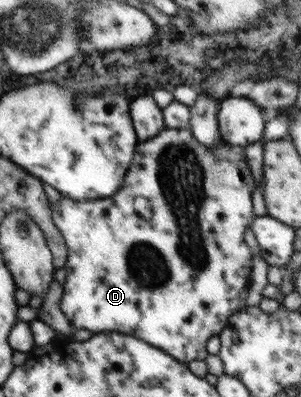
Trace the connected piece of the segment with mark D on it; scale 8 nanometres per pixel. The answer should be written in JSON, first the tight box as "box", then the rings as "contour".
{"box":[50,127,255,364],"contour":[[[190,127],[174,129],[174,128],[165,128],[158,132],[155,138],[151,138],[151,140],[147,140],[147,142],[139,141],[136,146],[136,151],[131,163],[131,168],[127,169],[125,175],[125,182],[123,186],[119,190],[117,190],[117,194],[113,194],[111,198],[106,199],[95,199],[90,201],[78,201],[74,198],[69,198],[68,196],[62,195],[61,200],[57,202],[57,204],[50,204],[52,221],[56,224],[56,227],[60,229],[61,234],[63,235],[64,242],[67,247],[67,262],[65,263],[65,272],[66,279],[62,284],[64,291],[62,293],[60,308],[65,313],[65,316],[68,318],[69,322],[73,325],[77,330],[84,329],[90,331],[93,335],[99,333],[107,333],[107,332],[117,332],[123,334],[129,334],[130,336],[136,337],[139,340],[143,340],[147,342],[147,344],[152,345],[154,348],[159,349],[159,351],[166,352],[175,360],[188,364],[193,360],[203,360],[209,356],[207,351],[207,342],[209,342],[209,338],[211,336],[219,336],[219,333],[223,331],[225,325],[228,323],[228,318],[235,312],[243,310],[243,308],[247,307],[245,298],[247,298],[247,291],[251,286],[251,268],[252,268],[252,258],[251,250],[249,246],[245,243],[245,230],[249,228],[249,222],[254,219],[255,215],[253,214],[253,205],[251,204],[251,192],[255,190],[255,180],[253,180],[253,174],[249,172],[249,166],[247,166],[247,162],[245,162],[245,156],[243,156],[243,148],[241,146],[235,146],[231,144],[224,143],[221,141],[221,144],[217,145],[214,149],[207,148],[203,144],[199,144],[195,138],[193,138],[193,134],[191,134]]]}

